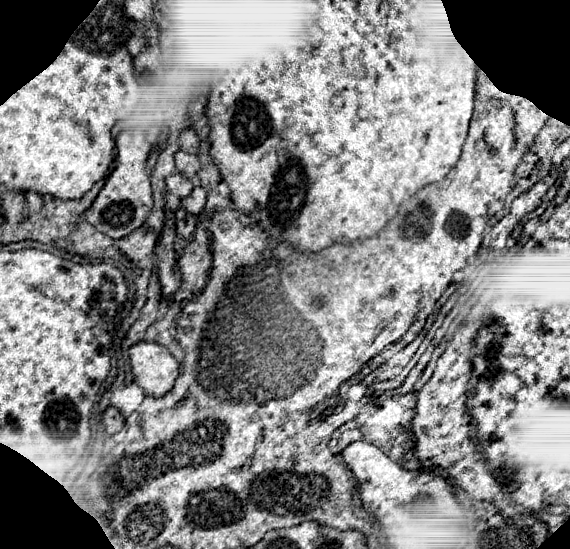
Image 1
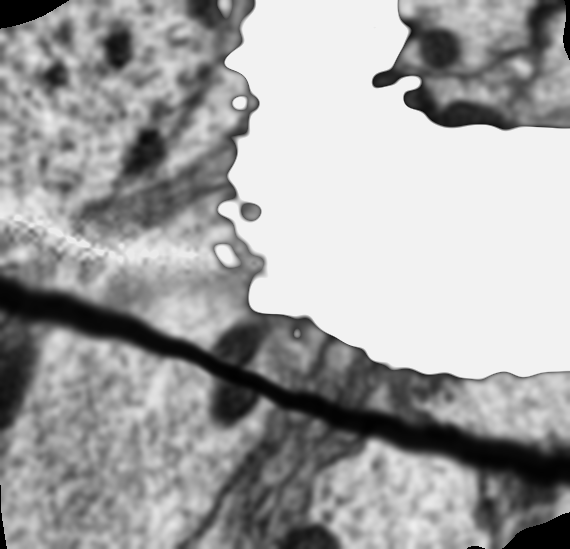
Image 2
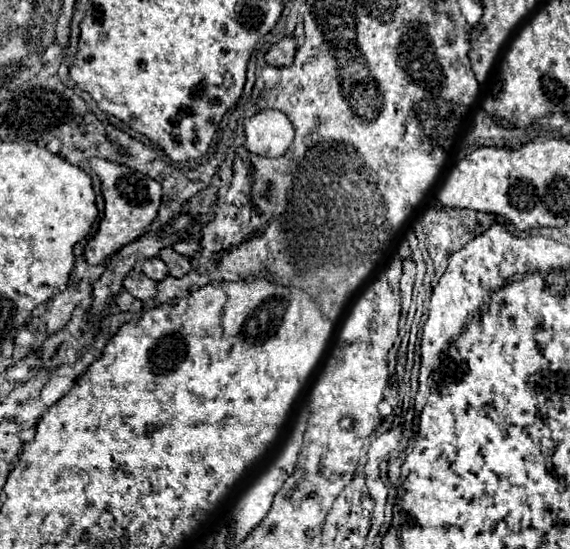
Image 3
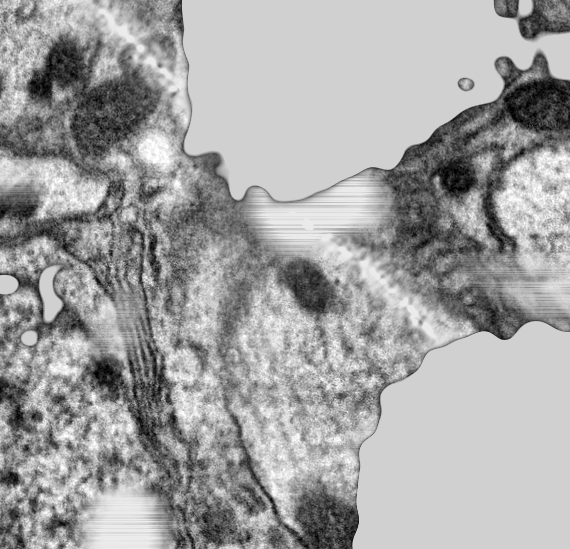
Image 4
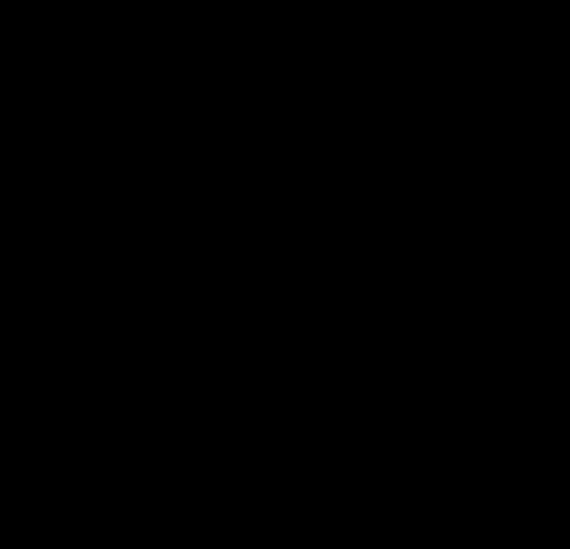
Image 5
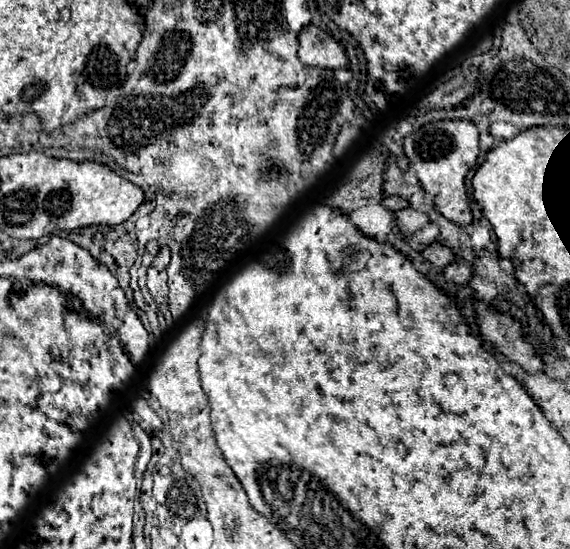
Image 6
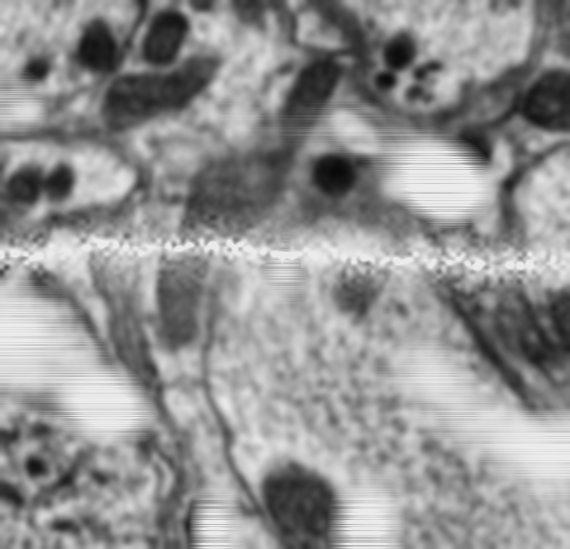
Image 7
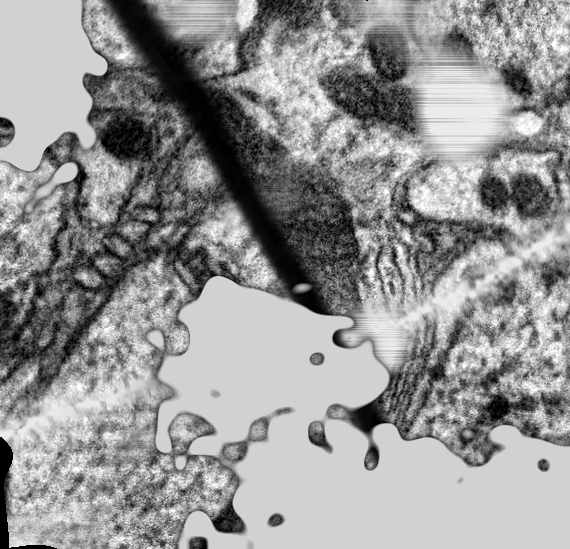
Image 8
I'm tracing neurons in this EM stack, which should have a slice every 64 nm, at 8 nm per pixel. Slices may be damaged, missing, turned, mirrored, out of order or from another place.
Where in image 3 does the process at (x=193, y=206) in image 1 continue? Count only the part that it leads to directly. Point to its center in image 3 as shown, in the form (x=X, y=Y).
(x=179, y=266)

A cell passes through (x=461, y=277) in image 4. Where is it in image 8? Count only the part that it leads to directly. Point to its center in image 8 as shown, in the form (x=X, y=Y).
(x=104, y=263)

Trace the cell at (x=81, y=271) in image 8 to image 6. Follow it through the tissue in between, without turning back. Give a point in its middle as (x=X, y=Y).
(x=458, y=274)

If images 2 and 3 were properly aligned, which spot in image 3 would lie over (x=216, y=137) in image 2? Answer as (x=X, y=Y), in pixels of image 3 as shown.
(x=444, y=299)

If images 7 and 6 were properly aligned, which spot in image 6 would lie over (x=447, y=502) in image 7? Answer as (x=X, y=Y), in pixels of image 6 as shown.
(x=449, y=493)

